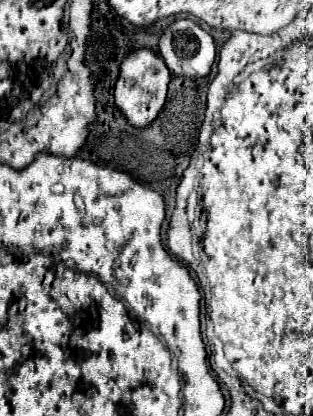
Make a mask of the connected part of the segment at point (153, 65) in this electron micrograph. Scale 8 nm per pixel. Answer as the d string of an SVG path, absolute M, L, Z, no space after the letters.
M140 48L130 52L122 64L120 64L120 76L116 80L114 86L114 98L116 98L116 106L124 112L126 120L136 126L136 128L144 128L146 124L150 124L158 112L162 110L164 102L166 102L166 92L168 92L168 84L170 84L170 70L166 68L166 64L160 60L160 56L150 50L150 48Z

